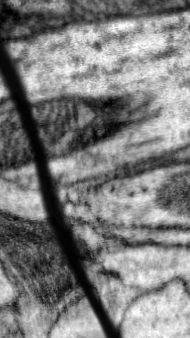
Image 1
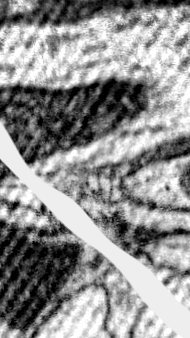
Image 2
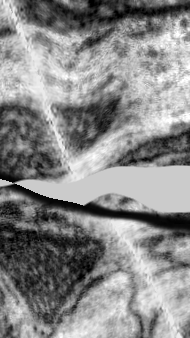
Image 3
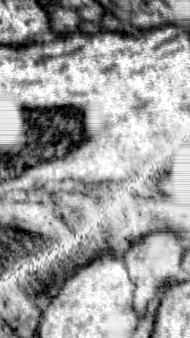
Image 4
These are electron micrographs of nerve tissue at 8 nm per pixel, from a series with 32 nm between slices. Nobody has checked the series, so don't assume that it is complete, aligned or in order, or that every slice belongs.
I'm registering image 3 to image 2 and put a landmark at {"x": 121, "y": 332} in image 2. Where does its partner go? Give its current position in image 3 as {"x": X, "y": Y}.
{"x": 143, "y": 312}

